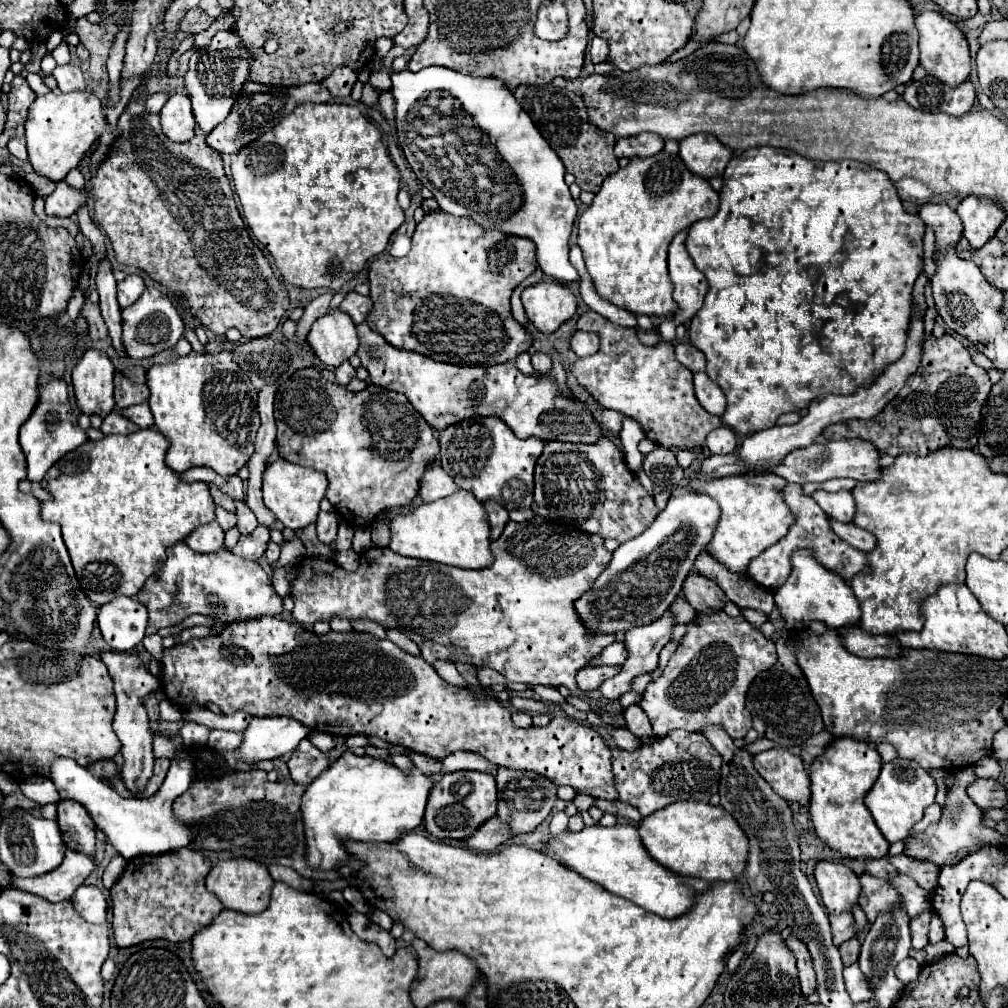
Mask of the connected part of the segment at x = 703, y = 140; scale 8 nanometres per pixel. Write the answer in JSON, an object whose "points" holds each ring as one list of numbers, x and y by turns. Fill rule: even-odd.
{"points":[[692,134,680,142,680,158,688,170,702,178,722,176,732,152,722,146,712,134]]}

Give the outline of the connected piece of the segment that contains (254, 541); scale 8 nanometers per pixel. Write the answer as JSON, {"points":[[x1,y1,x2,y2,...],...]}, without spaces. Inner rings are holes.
{"points":[[258,526,252,534,244,534,244,536,240,536,238,544,236,544,230,552,236,554,236,556,240,556,240,558,258,560,258,558,264,556,268,540,270,540,270,528,266,528,266,526]]}

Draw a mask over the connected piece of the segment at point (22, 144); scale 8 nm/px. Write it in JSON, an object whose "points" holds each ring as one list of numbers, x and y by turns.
{"points":[[12,138,8,142,8,150,12,156,16,156,18,160,28,160,28,154,26,154,26,140,24,138]]}

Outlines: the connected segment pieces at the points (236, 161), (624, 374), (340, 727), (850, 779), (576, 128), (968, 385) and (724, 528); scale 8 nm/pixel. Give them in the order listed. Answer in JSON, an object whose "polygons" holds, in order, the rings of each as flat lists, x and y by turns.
{"polygons":[[[300,104,300,108,296,108,296,112,292,112,280,124,276,124,276,128,270,128,258,140,254,140,252,144,246,144,238,154,232,156,232,180,234,180,234,190,240,198,242,210,244,210,244,218,252,234,272,254,274,264,280,270,284,282,300,286,300,288,340,290,350,278,354,278,366,266,366,262,372,256,384,252,392,232,404,222,404,212,396,202,396,196,400,190,400,172,390,160,382,144,378,128,354,104]],[[593,310,587,311,579,318,576,328,584,332,596,333,600,338,600,350,594,356,578,358,570,366,574,378,604,408,618,410,624,416,638,420,646,432,646,438,666,448,700,448,704,446,708,432,720,426,720,418,708,414,696,400,694,386,692,386,692,372,674,358,674,346,670,342,662,340,656,346,646,346,640,342,636,328,624,328,624,326,612,324,610,320,606,320]],[[274,616,232,622,218,636,192,638,186,644,164,648,162,654,162,690,166,698,180,710,216,704,224,714,242,710,250,716,286,716,302,722,310,730,332,736,376,736,388,744,404,746,412,752,442,760,456,750,484,756,496,766,536,772,554,784,568,784,580,794,616,800,614,774,610,764,610,748,598,732,572,718,556,716,548,726,518,728,510,720,510,710,496,698,486,698,470,688,456,688,444,682,438,672,422,658,412,656,390,640,378,640,364,632,328,632,324,636]],[[836,738,834,744,830,744,826,752,812,762,810,820,816,836,844,858,882,858,888,854,890,844,874,824,874,818,864,804,864,796,874,786,880,768,880,754,866,742,856,742,852,738]],[[552,84,546,86,520,86,514,90,514,96,518,104,530,114,532,122,540,130,540,134,546,138,546,142,552,146,552,150,560,156,560,160,566,166,566,172,576,176,576,184,582,190,598,192,604,178,614,174,618,166,618,158,614,156,614,142,616,138,608,132,600,132,596,126,592,126,586,118,586,106,582,98,566,88,554,88]],[[944,334,940,338,930,336,924,342,922,348,922,362,914,376,908,378,904,388,898,392,898,396,884,406,884,410,870,418,870,420,848,420,840,422,836,426,828,426,822,434,828,440,866,440,870,442,880,454,898,456,902,452,912,452,916,456,928,456,930,452,936,452,940,448,974,448,978,444,978,422,982,414,982,406,990,394,992,382,988,378,988,372,972,362,972,356,968,348,952,334]],[[768,472,768,474,738,474,716,480,690,480,688,488,714,496,720,504,720,520,714,528,712,540,708,542,708,552,730,572,744,574,752,558,760,556,766,548,776,544,786,536,788,528,794,524,790,508,782,500,782,488,786,480]]]}

